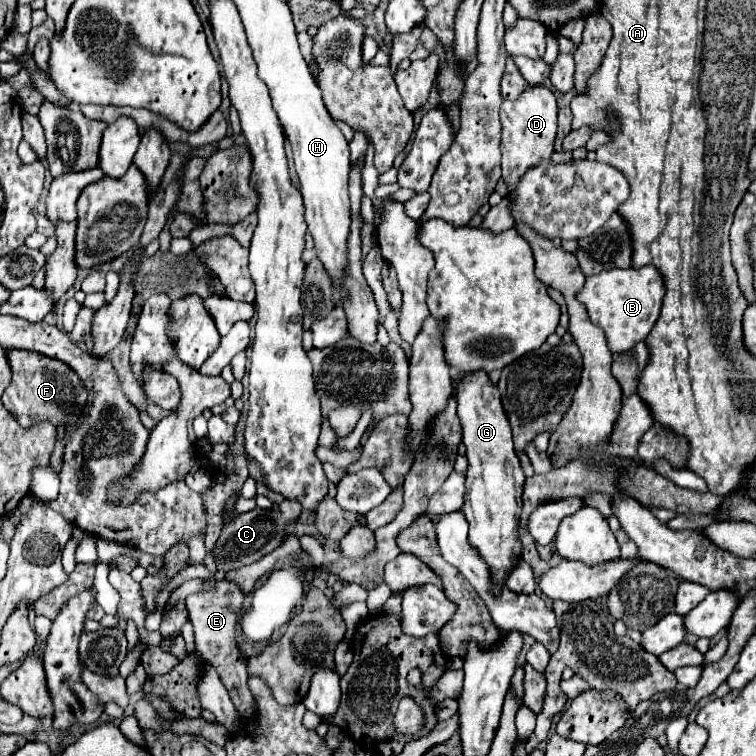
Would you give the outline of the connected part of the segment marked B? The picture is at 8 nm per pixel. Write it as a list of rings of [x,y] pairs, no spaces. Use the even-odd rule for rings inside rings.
[[[655,266],[645,268],[613,268],[595,276],[589,276],[577,300],[587,306],[593,324],[601,326],[611,352],[629,352],[639,340],[645,340],[655,326],[661,300],[665,296],[665,282]]]

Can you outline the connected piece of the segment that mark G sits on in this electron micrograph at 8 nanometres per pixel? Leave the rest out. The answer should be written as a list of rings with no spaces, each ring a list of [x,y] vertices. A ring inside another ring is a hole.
[[[477,370],[473,374],[461,376],[461,386],[457,388],[457,414],[463,426],[463,444],[467,448],[467,492],[465,492],[465,518],[469,522],[469,542],[479,550],[483,560],[489,564],[493,576],[503,582],[513,568],[513,558],[521,552],[521,542],[517,536],[519,528],[519,514],[521,514],[521,490],[525,474],[519,466],[519,458],[513,450],[511,440],[511,426],[505,416],[505,410],[501,406],[499,390],[491,382],[489,374],[485,370]]]

